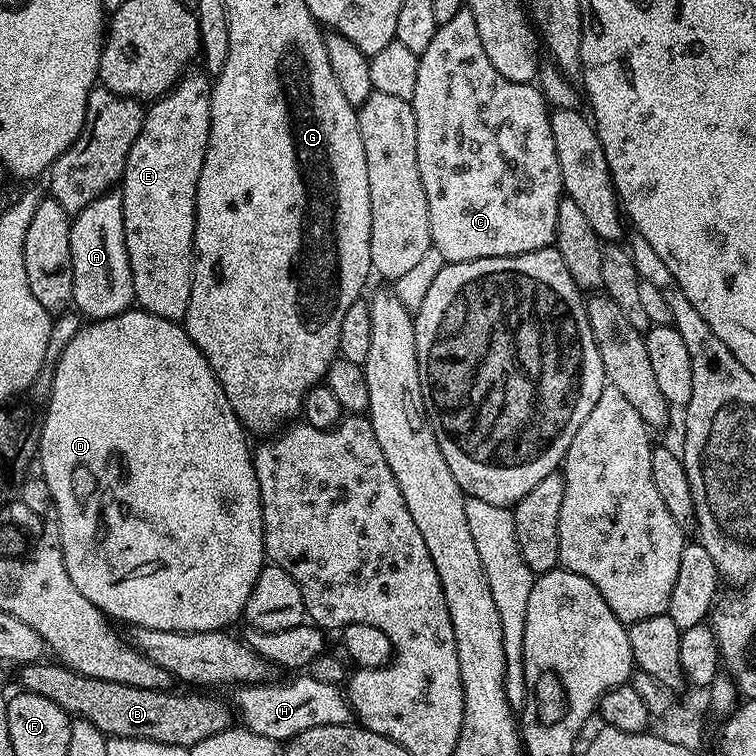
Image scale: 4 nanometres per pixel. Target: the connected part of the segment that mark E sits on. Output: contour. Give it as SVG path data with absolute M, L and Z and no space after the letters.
M185 71L172 91L165 92L160 99L147 105L142 130L138 138L134 138L134 146L130 146L130 154L124 167L124 178L118 185L122 198L126 254L130 262L130 274L136 295L135 303L143 311L158 314L158 318L177 322L183 321L190 306L196 195L198 178L202 174L202 162L206 158L206 146L210 138L212 105L212 84L209 77L203 71L192 71Z

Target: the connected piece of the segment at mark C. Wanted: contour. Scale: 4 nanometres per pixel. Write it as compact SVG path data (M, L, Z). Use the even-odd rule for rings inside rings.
M469 10L454 14L450 22L439 25L434 42L426 46L418 66L418 88L414 97L416 110L416 137L418 138L418 174L422 174L422 190L426 190L426 206L430 210L430 234L432 247L437 248L449 264L494 258L495 256L517 256L530 254L534 250L551 248L556 242L558 226L558 202L564 196L562 170L558 162L558 150L554 146L554 130L550 130L550 105L535 83L519 84L504 78L487 58L482 41L478 36L474 14Z

